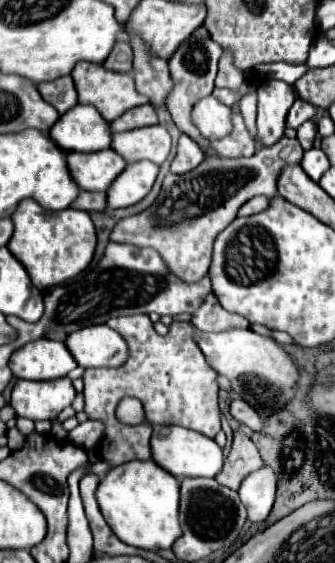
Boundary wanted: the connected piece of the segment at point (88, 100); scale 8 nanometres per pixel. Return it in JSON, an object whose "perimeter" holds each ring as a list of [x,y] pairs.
{"perimeter":[[[78,62],[72,70],[72,78],[78,90],[78,102],[80,104],[92,104],[100,110],[100,114],[112,122],[118,116],[122,116],[126,110],[146,104],[148,98],[144,98],[144,94],[140,96],[140,92],[136,90],[134,78],[132,74],[122,74],[122,72],[114,72],[114,70],[106,70],[102,64],[92,64],[92,62]]]}

